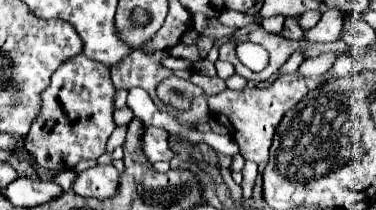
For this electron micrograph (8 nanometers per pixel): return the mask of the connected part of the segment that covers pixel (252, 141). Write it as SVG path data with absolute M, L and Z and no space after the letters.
M294 72L294 74L280 76L278 80L274 80L272 86L265 89L249 86L242 90L228 90L226 88L224 92L210 96L207 103L210 114L214 115L215 119L229 130L231 137L238 143L243 158L252 160L256 164L266 164L269 159L272 136L274 136L278 122L306 94L308 94L308 86L306 86L304 78L298 72Z

